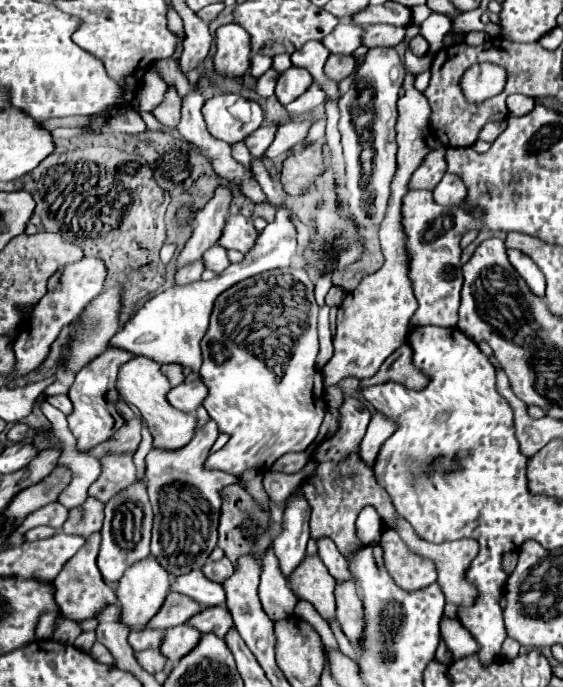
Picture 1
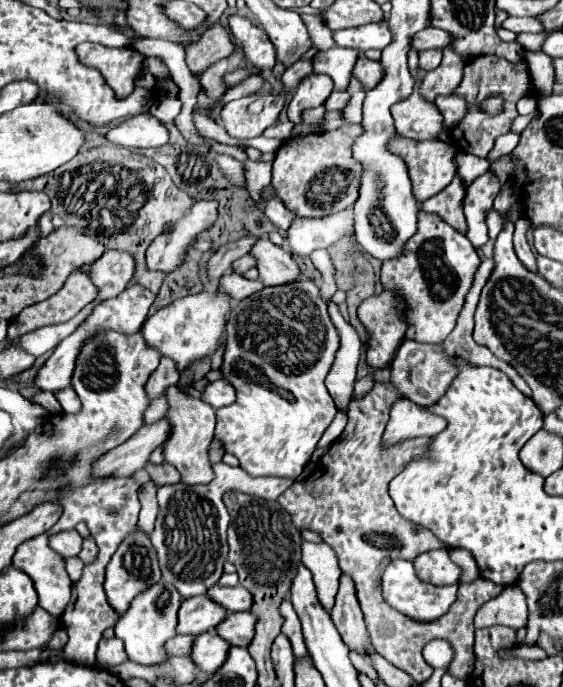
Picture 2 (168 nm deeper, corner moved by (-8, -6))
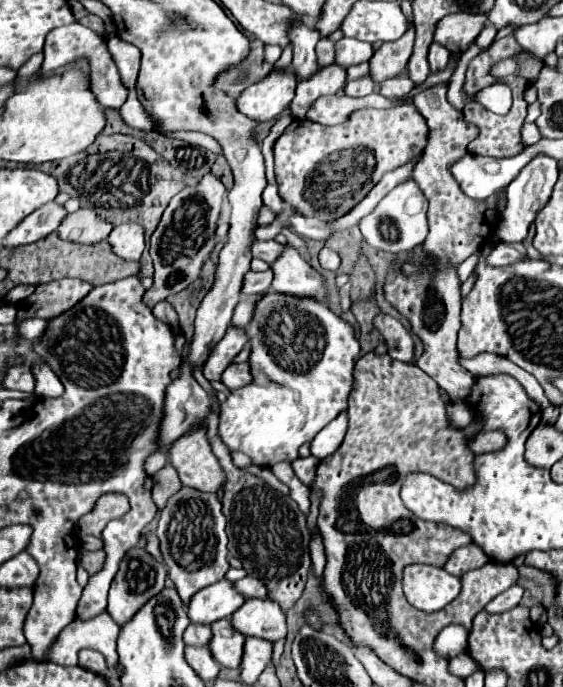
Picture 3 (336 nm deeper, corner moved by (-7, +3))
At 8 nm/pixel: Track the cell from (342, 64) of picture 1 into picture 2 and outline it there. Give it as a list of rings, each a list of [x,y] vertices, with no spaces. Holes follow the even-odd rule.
[[[360,54],[356,60],[356,66],[352,70],[352,76],[358,78],[366,90],[370,90],[380,80],[380,62],[368,60],[364,54]]]

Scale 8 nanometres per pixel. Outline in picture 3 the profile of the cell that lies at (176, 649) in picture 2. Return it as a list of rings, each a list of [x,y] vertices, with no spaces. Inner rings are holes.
[[[189,625],[185,629],[185,635],[183,635],[183,641],[185,645],[209,645],[211,641],[211,627],[209,625]]]

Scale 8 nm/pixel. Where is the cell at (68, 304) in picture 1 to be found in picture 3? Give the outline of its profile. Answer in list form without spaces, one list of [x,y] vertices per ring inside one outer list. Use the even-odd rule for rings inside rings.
[[[123,223],[113,227],[107,241],[115,245],[115,253],[127,261],[137,261],[145,249],[145,237],[143,227],[137,223]]]

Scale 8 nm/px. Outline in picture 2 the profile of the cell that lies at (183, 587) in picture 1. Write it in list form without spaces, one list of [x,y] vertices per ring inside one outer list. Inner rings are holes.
[[[216,584],[206,594],[208,594],[208,598],[212,598],[216,604],[226,608],[228,612],[248,610],[252,606],[252,594],[248,594],[248,590],[244,590],[242,586],[222,588],[222,586]]]

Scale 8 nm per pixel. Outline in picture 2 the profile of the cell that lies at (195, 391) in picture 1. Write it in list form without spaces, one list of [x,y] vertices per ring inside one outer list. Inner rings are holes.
[[[214,380],[214,382],[206,384],[200,398],[202,398],[204,404],[208,404],[212,408],[222,408],[222,406],[232,404],[236,400],[236,394],[234,394],[234,388],[228,386],[228,382]]]

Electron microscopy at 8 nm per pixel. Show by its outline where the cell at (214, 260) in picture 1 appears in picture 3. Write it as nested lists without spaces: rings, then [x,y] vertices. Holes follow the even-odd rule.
[[[255,241],[251,251],[253,251],[253,257],[263,259],[265,263],[271,265],[271,263],[281,255],[283,249],[285,249],[285,245],[277,243],[277,241]]]

